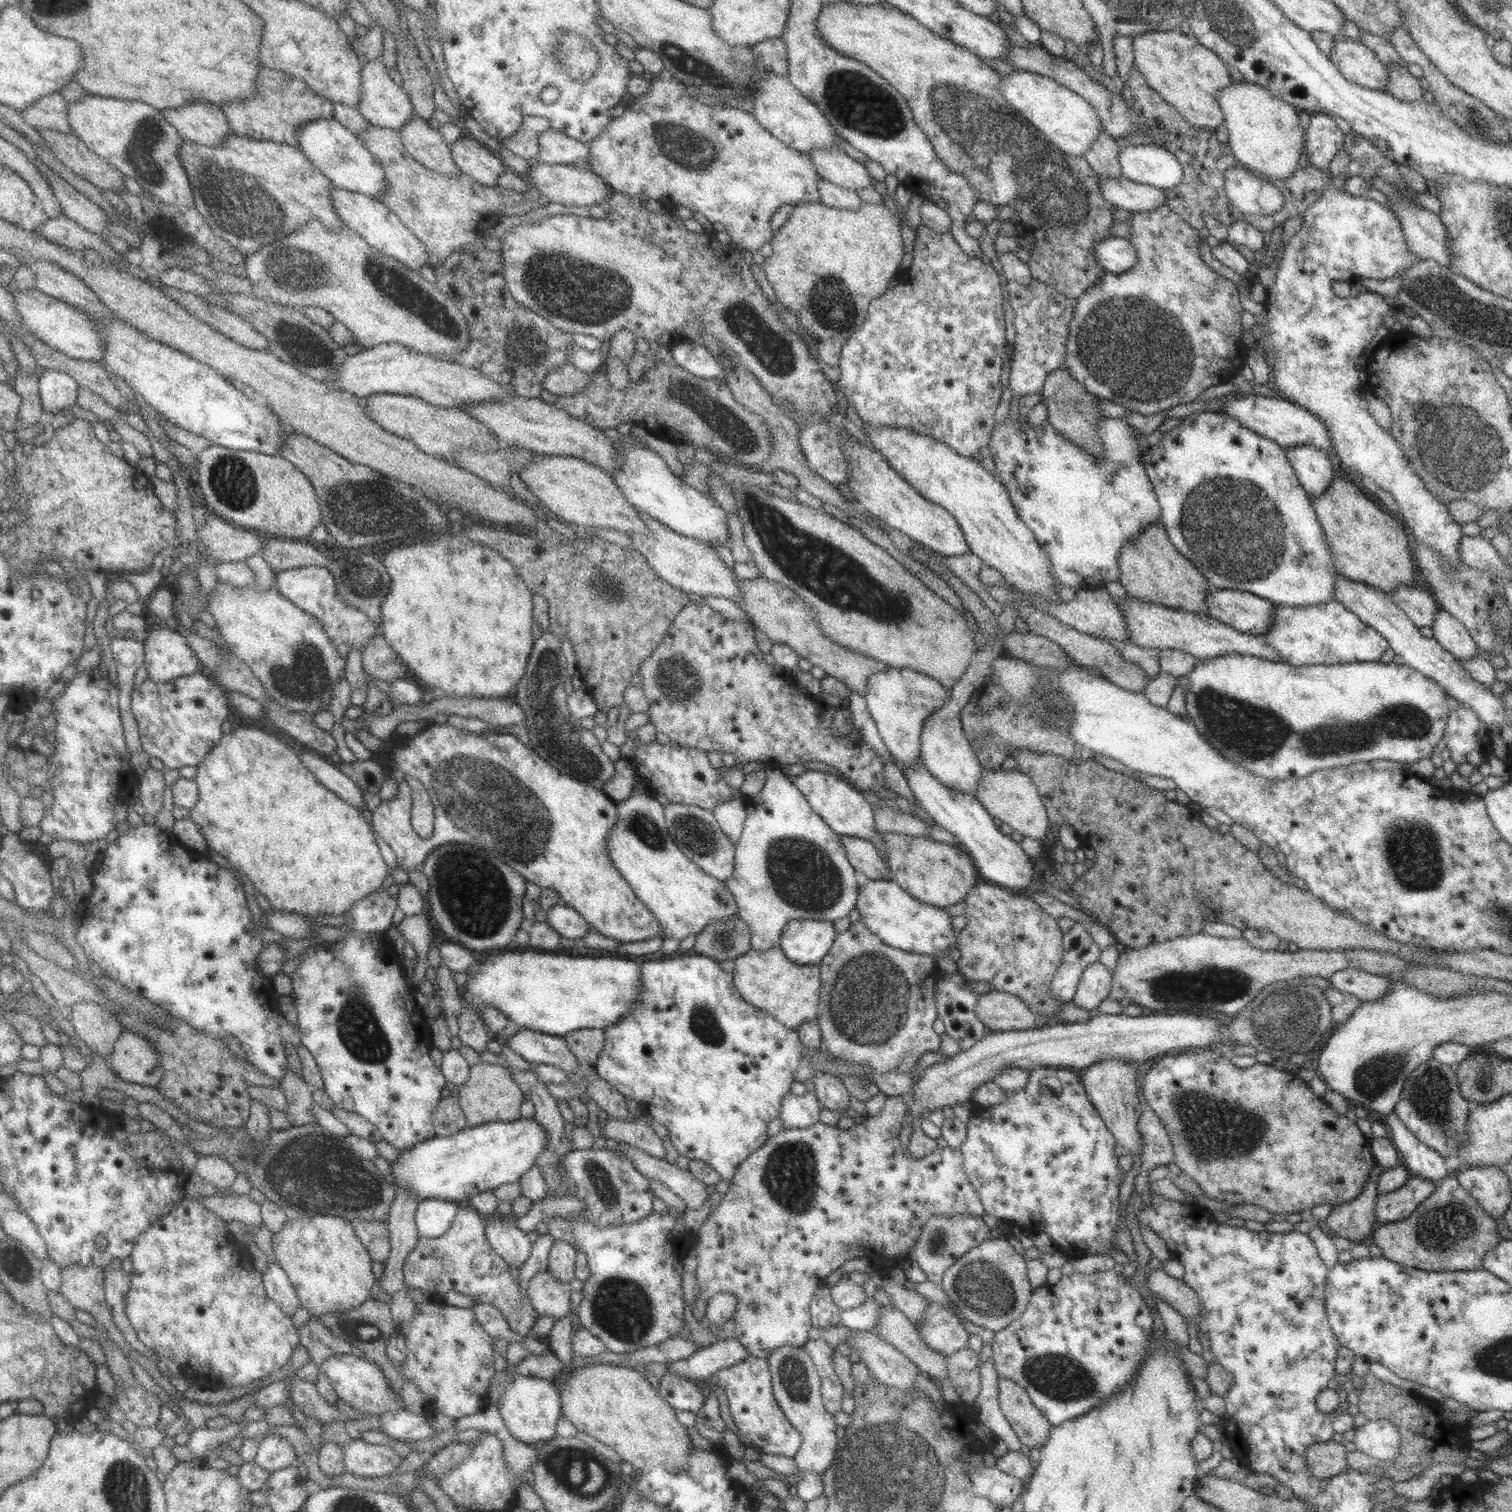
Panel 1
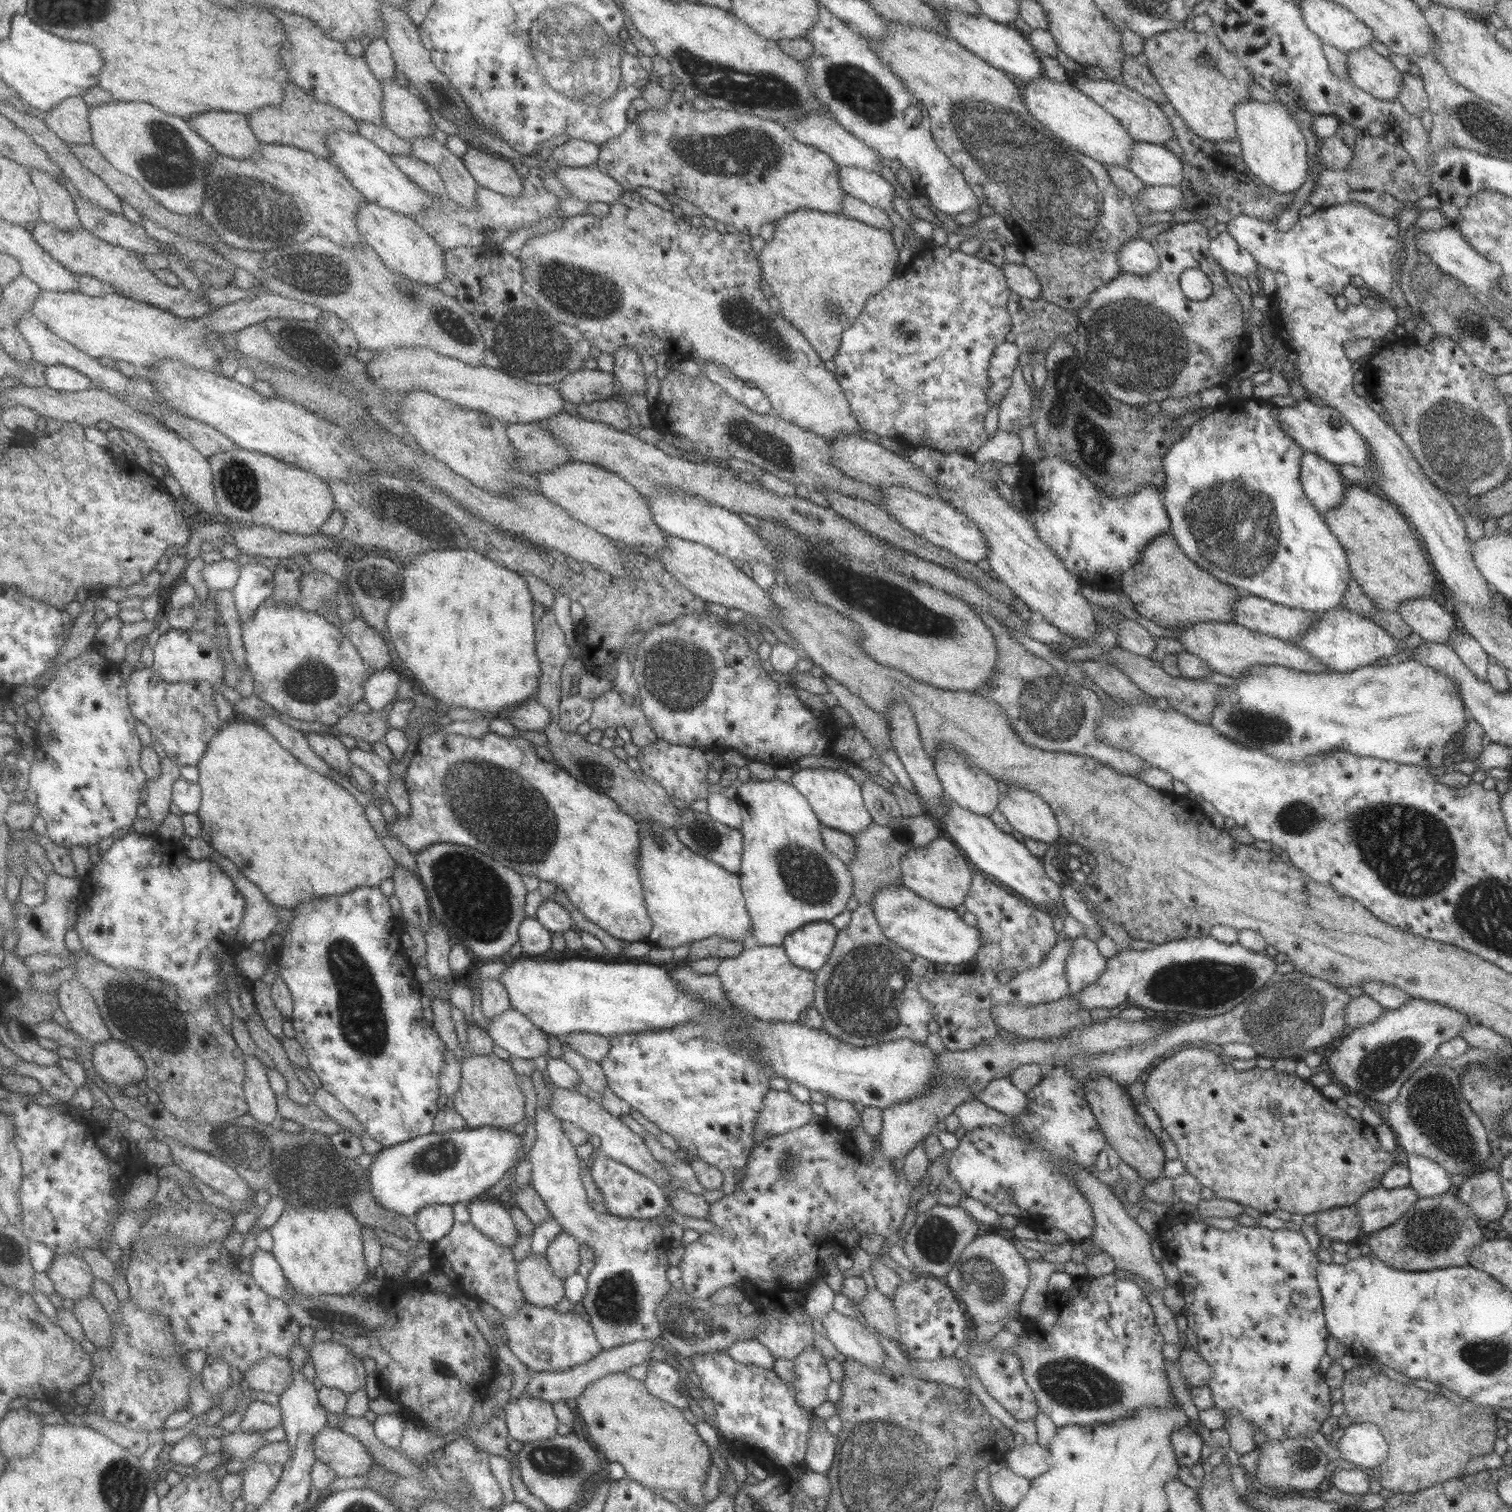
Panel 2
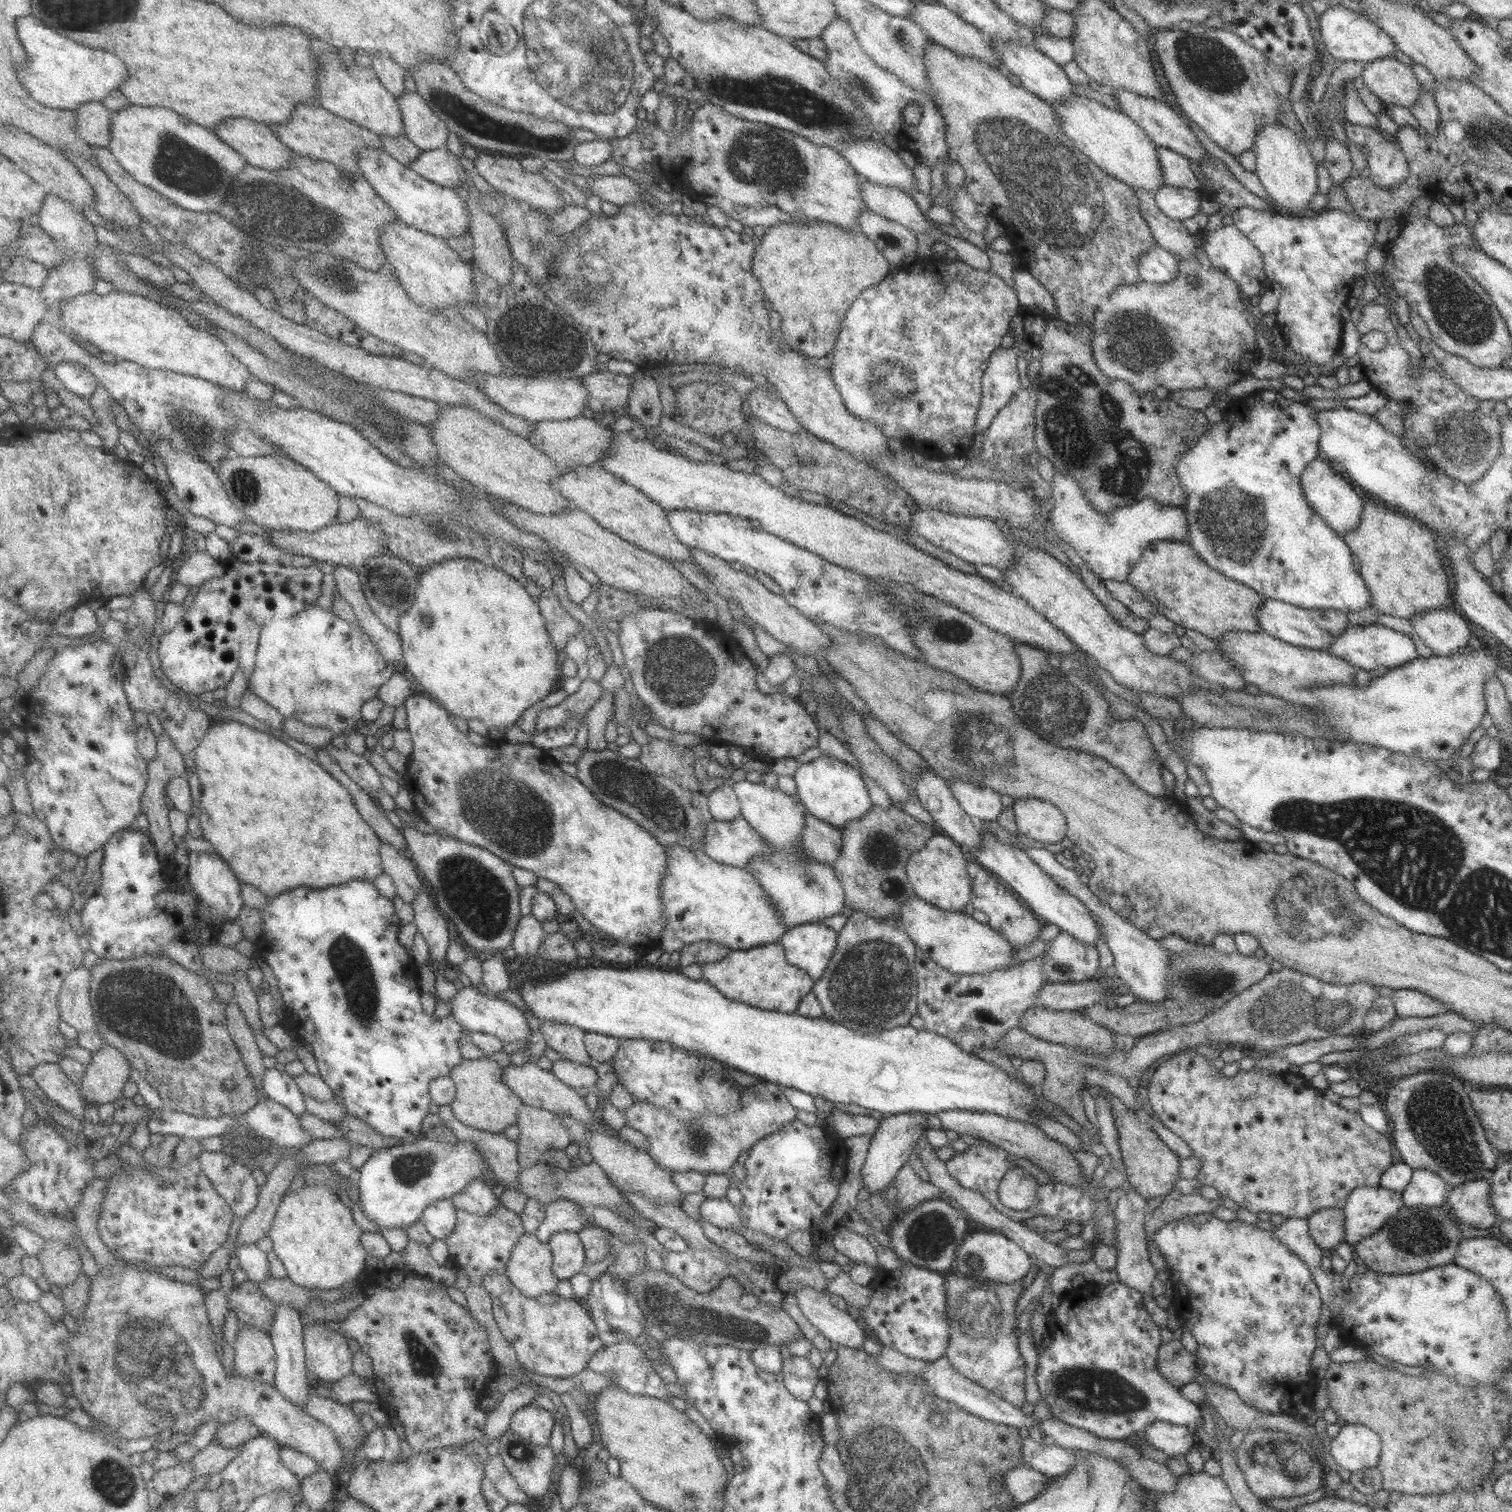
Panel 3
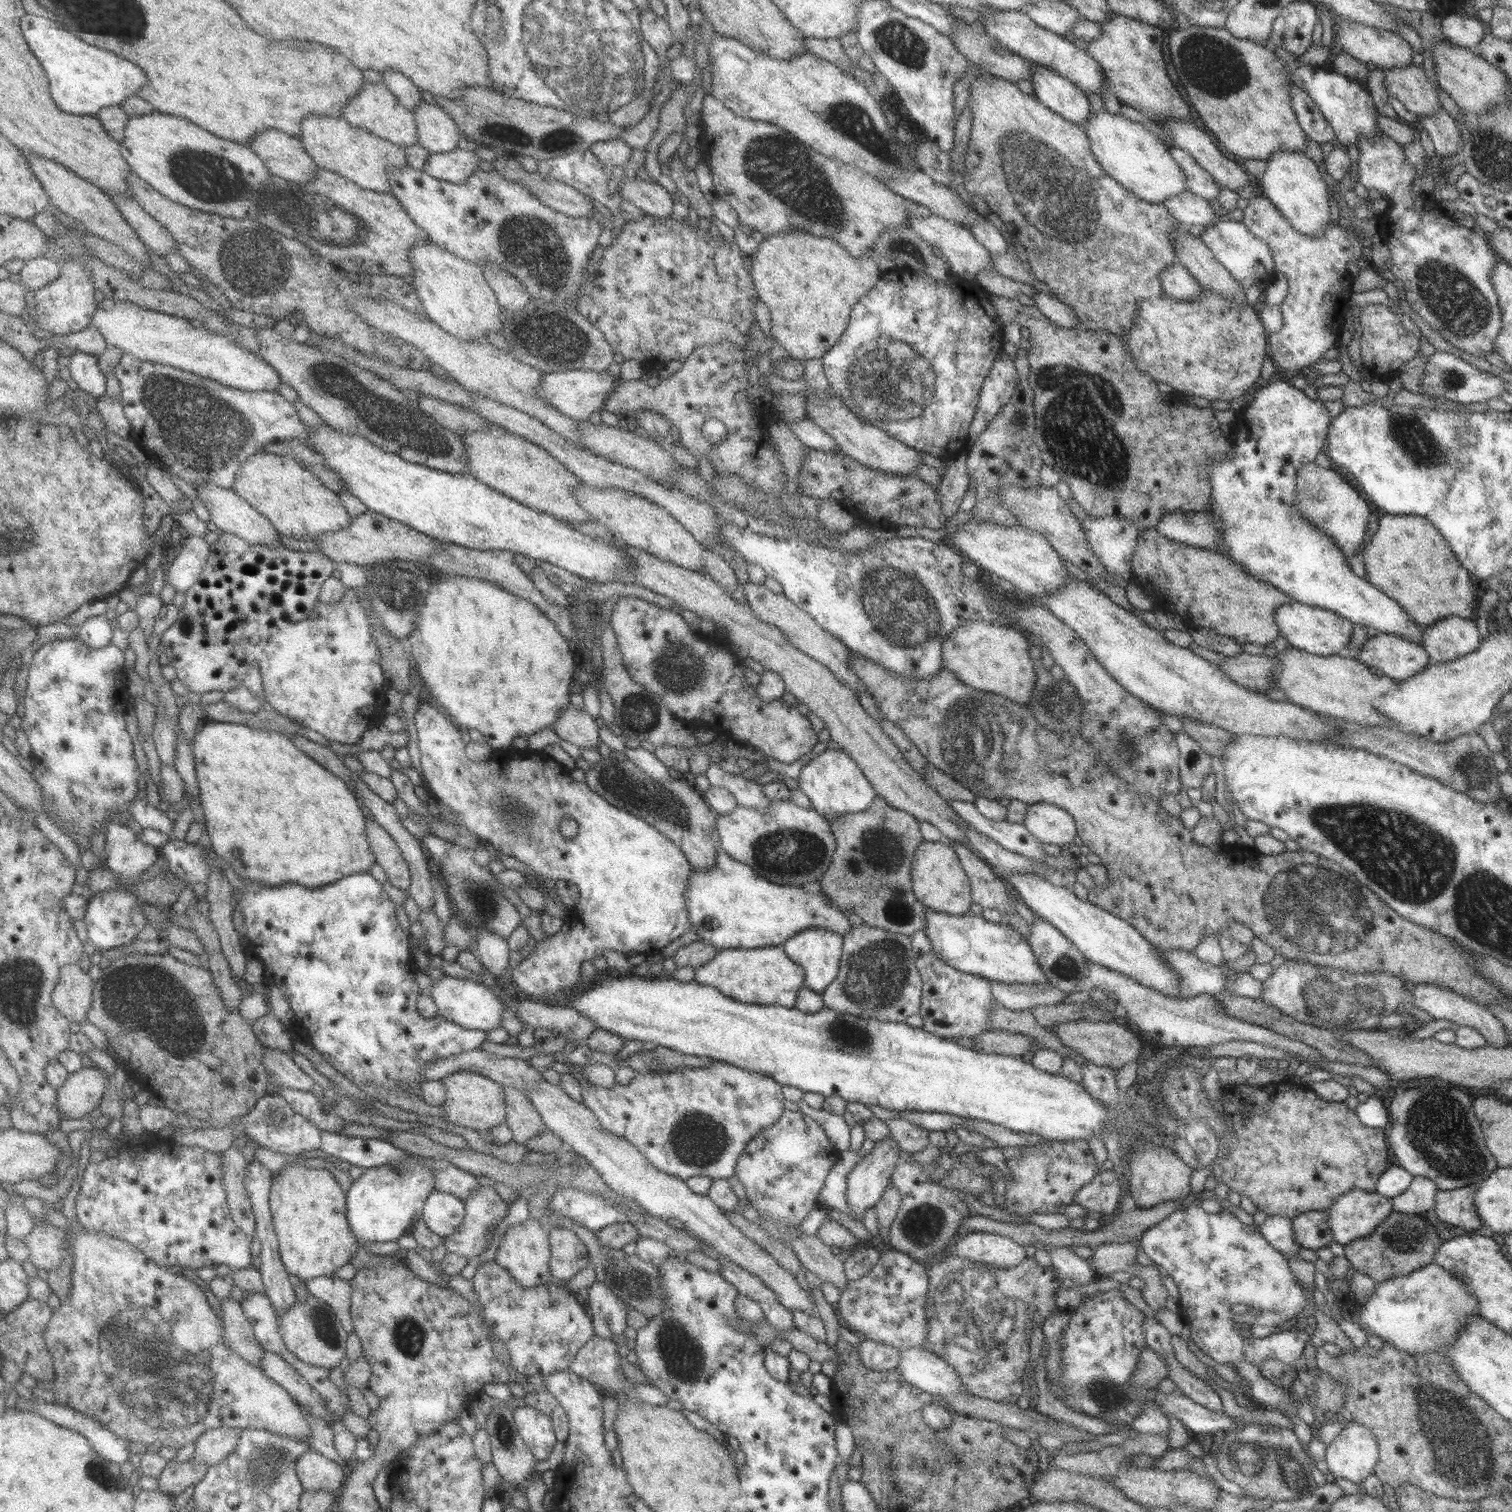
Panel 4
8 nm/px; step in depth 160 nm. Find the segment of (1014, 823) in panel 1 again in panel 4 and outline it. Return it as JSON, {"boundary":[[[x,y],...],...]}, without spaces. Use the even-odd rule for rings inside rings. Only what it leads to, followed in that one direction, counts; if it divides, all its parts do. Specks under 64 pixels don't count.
{"boundary":[[[1047,802],[1032,803],[1026,811],[1023,823],[1042,843],[1061,848],[1074,843],[1078,836],[1072,815],[1063,808]]]}

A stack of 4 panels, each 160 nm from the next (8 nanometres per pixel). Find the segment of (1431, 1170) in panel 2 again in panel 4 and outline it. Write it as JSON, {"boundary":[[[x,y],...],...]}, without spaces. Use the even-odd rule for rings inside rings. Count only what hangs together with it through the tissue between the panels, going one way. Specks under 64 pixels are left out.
{"boundary":[[[1415,1177],[1410,1187],[1392,1199],[1392,1210],[1404,1214],[1426,1214],[1434,1208],[1438,1186],[1430,1179]]]}

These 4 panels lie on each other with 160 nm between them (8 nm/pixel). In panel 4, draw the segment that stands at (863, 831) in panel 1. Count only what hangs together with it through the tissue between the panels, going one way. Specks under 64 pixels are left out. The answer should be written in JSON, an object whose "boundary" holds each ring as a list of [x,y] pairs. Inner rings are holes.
{"boundary":[[[827,749],[804,765],[797,781],[798,788],[811,800],[811,808],[829,821],[840,814],[857,813],[870,808],[877,797],[874,787],[870,785],[862,769],[844,750]]]}

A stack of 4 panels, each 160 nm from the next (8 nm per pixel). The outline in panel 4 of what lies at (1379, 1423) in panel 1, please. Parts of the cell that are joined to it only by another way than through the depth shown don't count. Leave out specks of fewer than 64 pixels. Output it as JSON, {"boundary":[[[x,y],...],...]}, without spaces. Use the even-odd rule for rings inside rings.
{"boundary":[[[1353,1420],[1326,1447],[1330,1474],[1358,1484],[1374,1473],[1378,1459],[1379,1444],[1374,1433]]]}

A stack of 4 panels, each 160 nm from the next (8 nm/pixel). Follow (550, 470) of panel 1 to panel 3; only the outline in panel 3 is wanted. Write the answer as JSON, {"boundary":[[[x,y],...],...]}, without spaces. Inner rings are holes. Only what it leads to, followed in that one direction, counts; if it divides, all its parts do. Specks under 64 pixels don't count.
{"boundary":[[[599,463],[564,470],[562,476],[552,482],[560,495],[570,500],[572,507],[589,514],[600,526],[620,538],[669,560],[691,562],[690,549],[676,538],[667,519],[667,510],[660,507],[641,490],[604,470]]]}

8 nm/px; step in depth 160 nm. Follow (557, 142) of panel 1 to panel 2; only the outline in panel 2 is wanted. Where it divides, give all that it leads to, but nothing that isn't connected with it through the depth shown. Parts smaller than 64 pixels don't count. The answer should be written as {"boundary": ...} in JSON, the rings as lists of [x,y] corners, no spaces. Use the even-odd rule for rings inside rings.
{"boundary":[[[571,139],[564,144],[553,145],[552,160],[562,167],[587,167],[596,165],[599,145],[580,139]]]}

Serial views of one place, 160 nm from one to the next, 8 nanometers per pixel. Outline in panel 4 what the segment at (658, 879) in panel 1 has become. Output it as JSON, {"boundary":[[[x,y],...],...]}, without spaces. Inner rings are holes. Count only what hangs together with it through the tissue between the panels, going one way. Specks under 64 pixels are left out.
{"boundary":[[[722,850],[717,853],[715,865],[711,869],[703,871],[692,867],[684,894],[689,918],[689,930],[686,931],[694,932],[719,950],[759,949],[783,945],[788,938],[810,927],[820,927],[841,935],[852,928],[840,907],[829,902],[828,896],[822,891],[812,891],[810,886],[774,884],[758,875],[747,864],[730,858],[729,854]]]}

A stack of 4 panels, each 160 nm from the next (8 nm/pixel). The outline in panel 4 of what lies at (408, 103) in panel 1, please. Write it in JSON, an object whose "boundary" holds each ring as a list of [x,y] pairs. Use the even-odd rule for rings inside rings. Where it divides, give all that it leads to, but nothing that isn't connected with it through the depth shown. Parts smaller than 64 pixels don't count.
{"boundary":[[[424,101],[423,105],[415,110],[415,114],[420,130],[419,143],[432,153],[447,153],[456,150],[460,138],[466,137],[465,131],[461,129],[461,126],[458,126],[457,119],[439,104],[434,106],[434,104]]]}

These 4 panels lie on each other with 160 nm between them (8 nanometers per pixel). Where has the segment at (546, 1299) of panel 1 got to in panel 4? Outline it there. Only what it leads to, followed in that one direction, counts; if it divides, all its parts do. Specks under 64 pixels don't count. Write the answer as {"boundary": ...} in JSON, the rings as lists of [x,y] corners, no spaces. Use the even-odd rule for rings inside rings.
{"boundary":[[[528,1218],[523,1224],[510,1228],[502,1237],[494,1262],[506,1267],[522,1283],[522,1286],[538,1286],[555,1281],[549,1263],[553,1250],[549,1231],[539,1220]]]}

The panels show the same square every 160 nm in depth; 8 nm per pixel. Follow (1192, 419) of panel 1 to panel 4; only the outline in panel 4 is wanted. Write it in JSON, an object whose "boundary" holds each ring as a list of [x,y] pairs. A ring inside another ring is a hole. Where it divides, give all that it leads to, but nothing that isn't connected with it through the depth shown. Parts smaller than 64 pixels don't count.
{"boundary":[[[1286,380],[1276,381],[1270,383],[1266,387],[1262,387],[1257,392],[1256,397],[1252,403],[1248,406],[1244,406],[1238,413],[1236,421],[1232,425],[1232,439],[1234,442],[1233,455],[1226,457],[1225,459],[1214,461],[1208,471],[1210,477],[1210,484],[1212,485],[1212,504],[1209,506],[1208,512],[1215,518],[1219,528],[1221,528],[1221,545],[1216,548],[1220,553],[1231,558],[1235,564],[1240,565],[1244,570],[1247,570],[1254,578],[1257,578],[1260,582],[1265,582],[1281,590],[1283,594],[1292,598],[1296,602],[1307,604],[1308,606],[1318,606],[1320,608],[1334,611],[1341,617],[1351,620],[1353,623],[1370,626],[1378,630],[1377,632],[1396,633],[1399,637],[1407,638],[1408,641],[1412,641],[1422,644],[1422,635],[1420,626],[1417,622],[1414,622],[1408,613],[1403,611],[1403,608],[1390,598],[1387,594],[1384,594],[1377,586],[1370,584],[1365,578],[1359,577],[1353,572],[1351,566],[1347,564],[1347,558],[1340,550],[1339,546],[1323,532],[1316,525],[1312,525],[1306,517],[1303,516],[1302,511],[1299,509],[1298,500],[1296,500],[1297,492],[1297,470],[1303,465],[1310,462],[1314,462],[1314,459],[1320,452],[1325,451],[1327,434],[1330,426],[1330,417],[1328,407],[1326,404],[1320,401],[1314,401],[1308,396],[1304,395],[1304,391],[1289,384]]]}

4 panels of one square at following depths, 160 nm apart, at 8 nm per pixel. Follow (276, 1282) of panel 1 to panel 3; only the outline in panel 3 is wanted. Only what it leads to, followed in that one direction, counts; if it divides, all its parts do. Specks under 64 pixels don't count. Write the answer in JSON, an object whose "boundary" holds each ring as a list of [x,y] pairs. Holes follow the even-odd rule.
{"boundary":[[[258,1244],[244,1245],[237,1250],[235,1265],[239,1265],[246,1272],[249,1280],[264,1282],[272,1277],[272,1264],[268,1253]]]}

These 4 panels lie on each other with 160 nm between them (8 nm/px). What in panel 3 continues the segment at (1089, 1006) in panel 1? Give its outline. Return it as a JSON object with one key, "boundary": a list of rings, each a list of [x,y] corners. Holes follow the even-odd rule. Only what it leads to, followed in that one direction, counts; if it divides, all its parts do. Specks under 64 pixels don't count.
{"boundary":[[[1061,931],[1051,941],[1050,948],[1044,952],[1047,960],[1043,962],[1043,972],[1050,983],[1078,983],[1093,979],[1099,975],[1099,954],[1096,946],[1086,944],[1073,937],[1070,933]]]}

